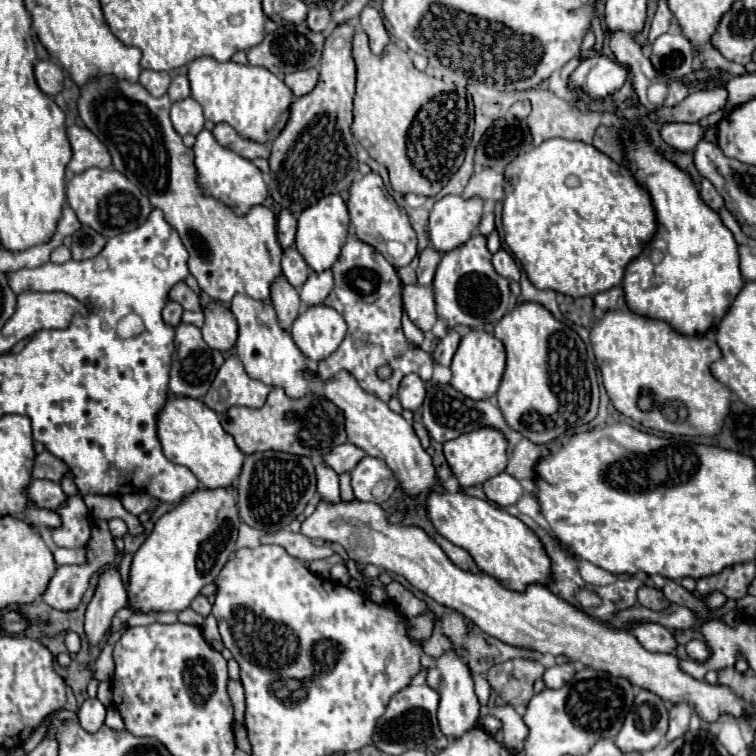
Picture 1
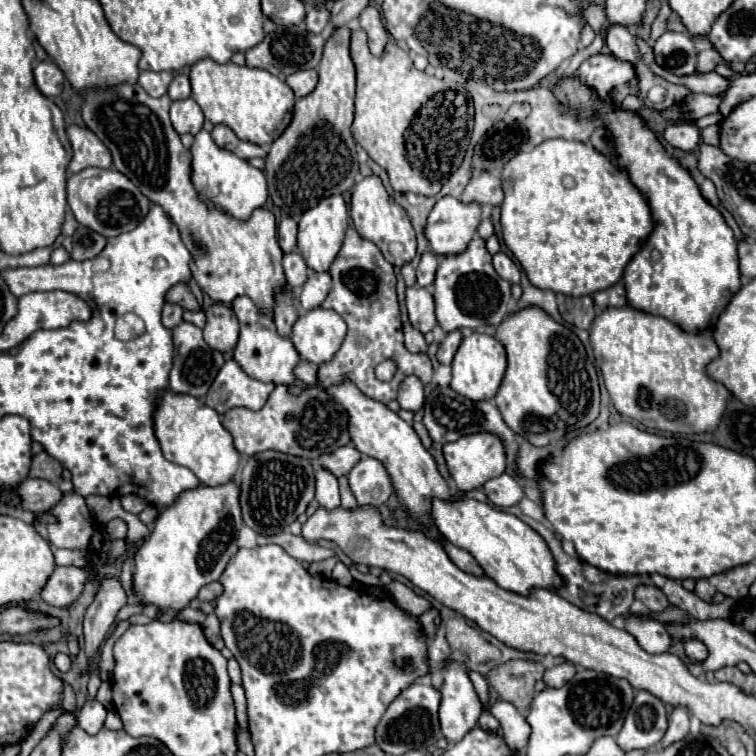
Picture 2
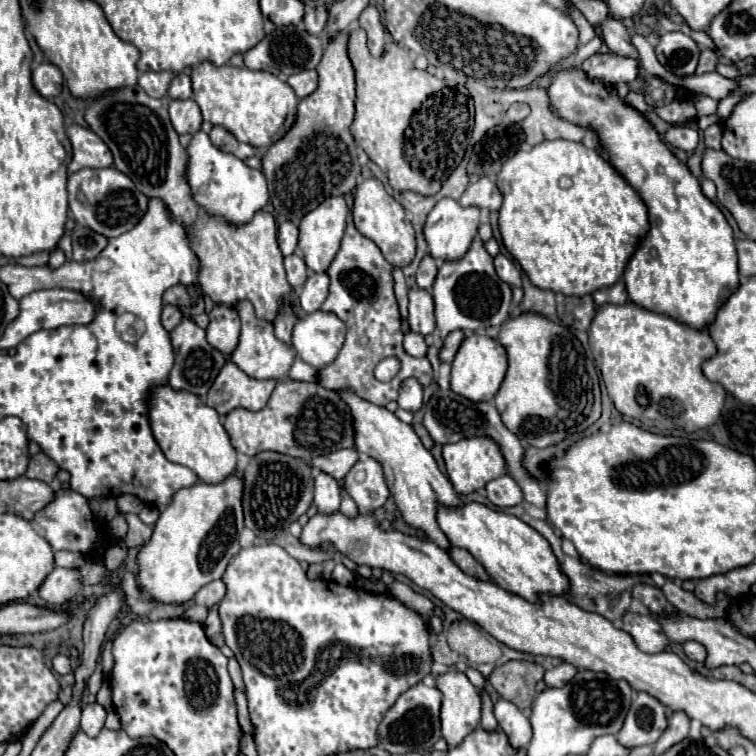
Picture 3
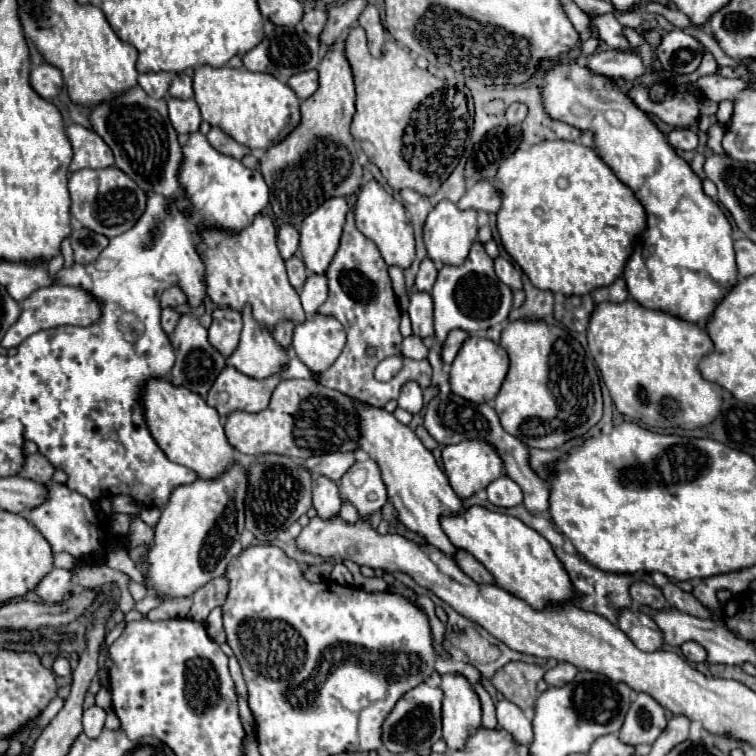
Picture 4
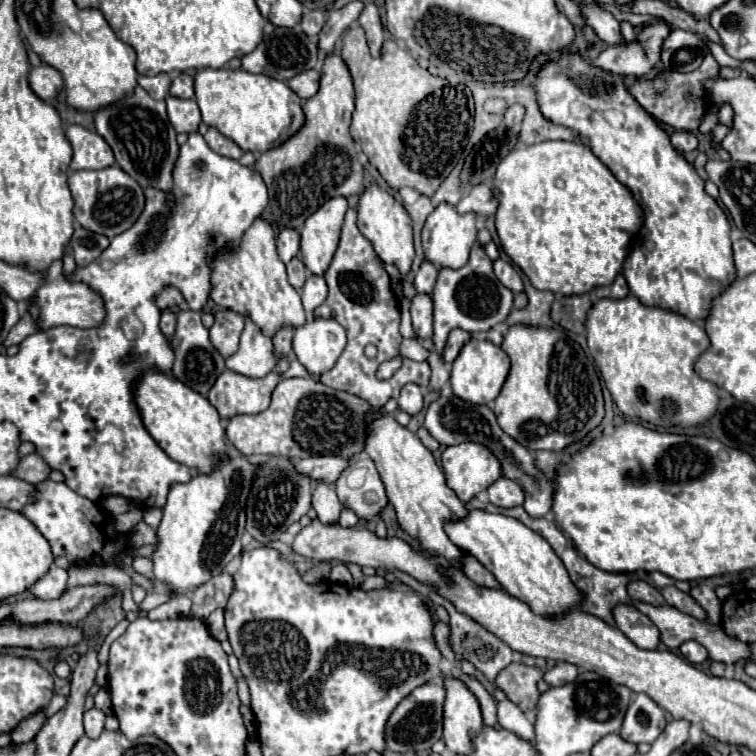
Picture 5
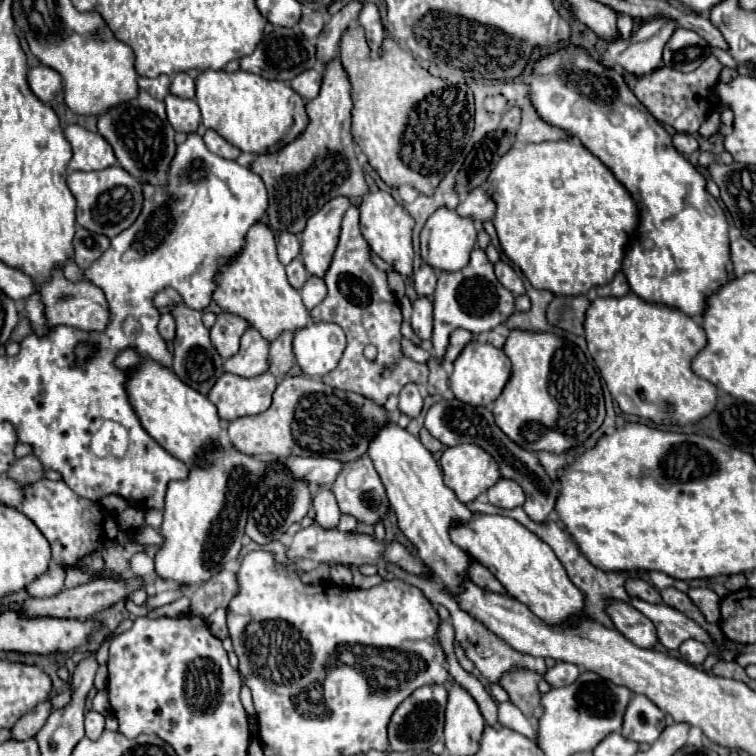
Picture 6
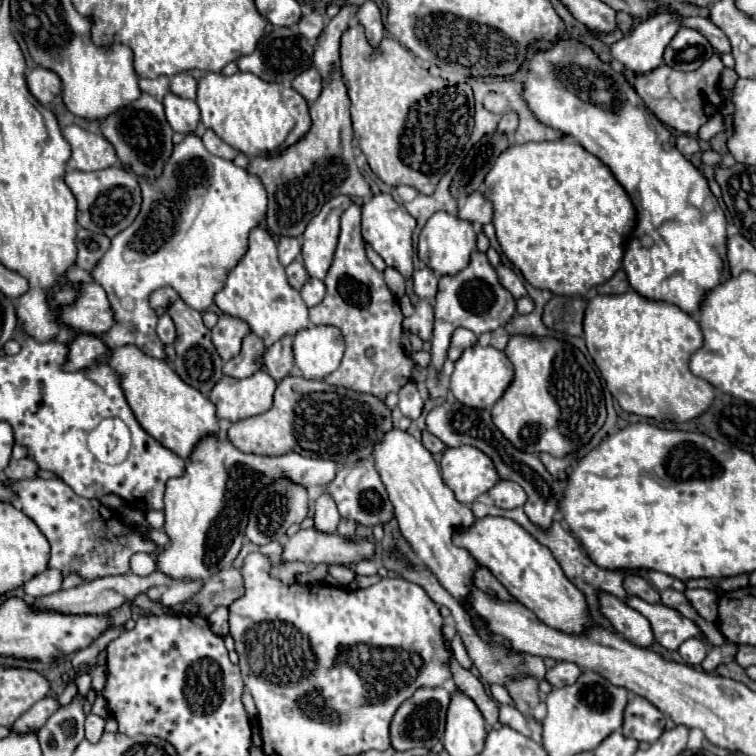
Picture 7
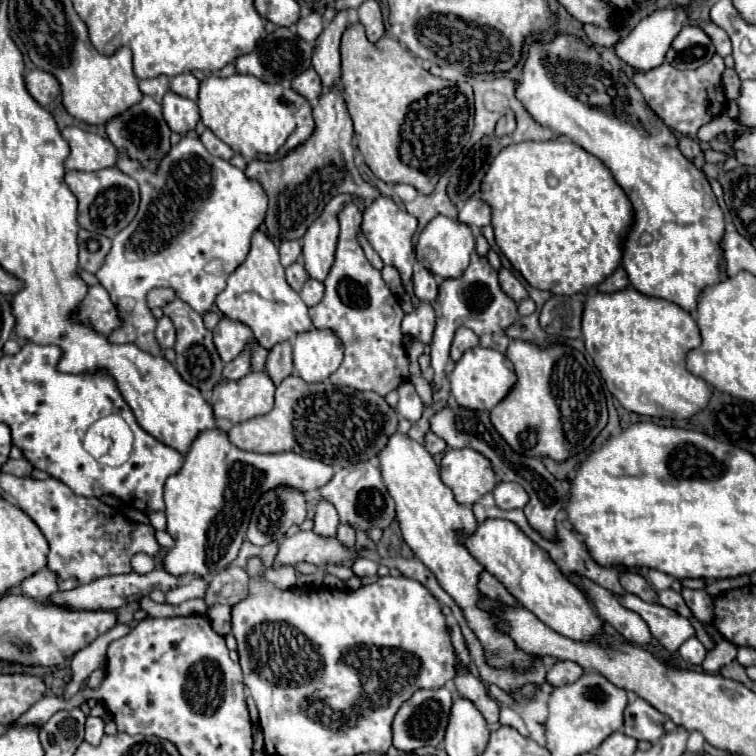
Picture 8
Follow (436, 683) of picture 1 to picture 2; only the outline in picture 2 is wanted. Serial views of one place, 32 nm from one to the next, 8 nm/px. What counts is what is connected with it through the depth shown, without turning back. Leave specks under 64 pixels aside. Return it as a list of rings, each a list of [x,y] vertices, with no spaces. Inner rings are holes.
[[[458,662],[446,664],[444,670],[432,674],[432,686],[442,694],[442,734],[450,744],[462,740],[472,728],[478,726],[478,718],[482,714],[482,702],[466,670]]]

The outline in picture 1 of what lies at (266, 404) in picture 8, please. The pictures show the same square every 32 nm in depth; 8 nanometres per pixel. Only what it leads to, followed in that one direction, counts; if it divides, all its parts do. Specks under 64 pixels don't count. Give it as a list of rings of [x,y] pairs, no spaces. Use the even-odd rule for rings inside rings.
[[[230,356],[218,370],[208,394],[204,396],[204,404],[214,412],[226,412],[232,406],[262,408],[270,390],[272,386],[250,378],[240,360]]]

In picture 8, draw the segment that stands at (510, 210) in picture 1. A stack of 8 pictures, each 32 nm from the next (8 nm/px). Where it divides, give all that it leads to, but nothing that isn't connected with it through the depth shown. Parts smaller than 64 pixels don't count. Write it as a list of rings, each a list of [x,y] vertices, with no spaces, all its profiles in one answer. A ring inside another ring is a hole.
[[[566,138],[548,140],[548,142],[520,142],[520,144],[510,144],[506,148],[502,148],[500,154],[496,156],[496,160],[492,162],[490,170],[486,172],[478,196],[480,196],[480,200],[484,200],[492,208],[492,228],[494,228],[494,238],[496,238],[498,248],[510,260],[514,270],[518,270],[522,274],[522,278],[538,290],[548,290],[548,292],[558,294],[558,296],[572,296],[576,292],[586,294],[590,288],[598,286],[606,276],[610,276],[622,260],[622,244],[624,244],[624,238],[626,238],[628,228],[632,224],[630,200],[624,194],[624,190],[616,184],[610,170],[596,156],[588,154],[584,148],[576,146],[574,142],[570,142]]]

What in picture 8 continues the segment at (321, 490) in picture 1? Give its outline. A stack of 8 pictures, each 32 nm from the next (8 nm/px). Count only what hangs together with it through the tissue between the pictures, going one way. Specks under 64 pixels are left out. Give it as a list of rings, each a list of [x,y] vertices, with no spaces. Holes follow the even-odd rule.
[[[320,502],[316,506],[316,518],[314,518],[314,532],[324,538],[336,536],[338,528],[338,514],[336,508],[330,502]]]

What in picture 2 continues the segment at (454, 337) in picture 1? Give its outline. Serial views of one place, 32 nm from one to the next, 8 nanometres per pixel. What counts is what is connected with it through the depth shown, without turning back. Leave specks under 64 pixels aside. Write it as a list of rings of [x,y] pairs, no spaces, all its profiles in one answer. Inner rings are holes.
[[[458,330],[446,334],[446,338],[442,340],[442,344],[438,348],[438,354],[436,354],[438,362],[440,364],[450,364],[454,354],[456,354],[456,350],[458,350],[458,346],[460,346],[460,342],[462,342],[462,334]]]

